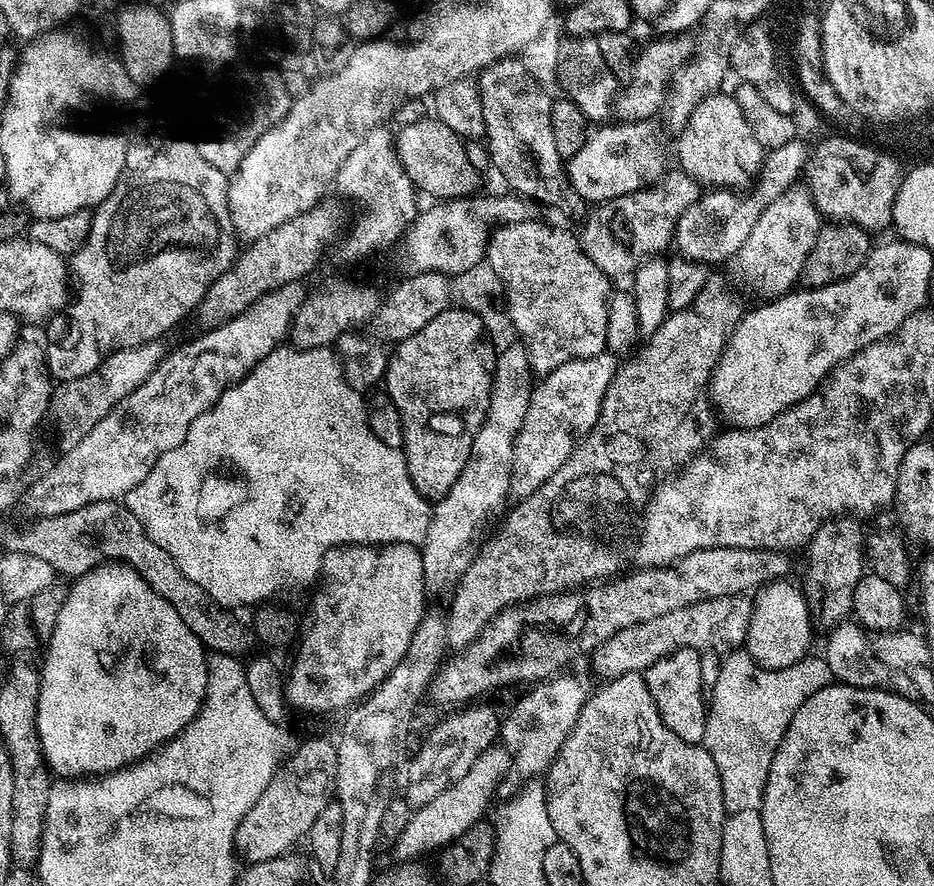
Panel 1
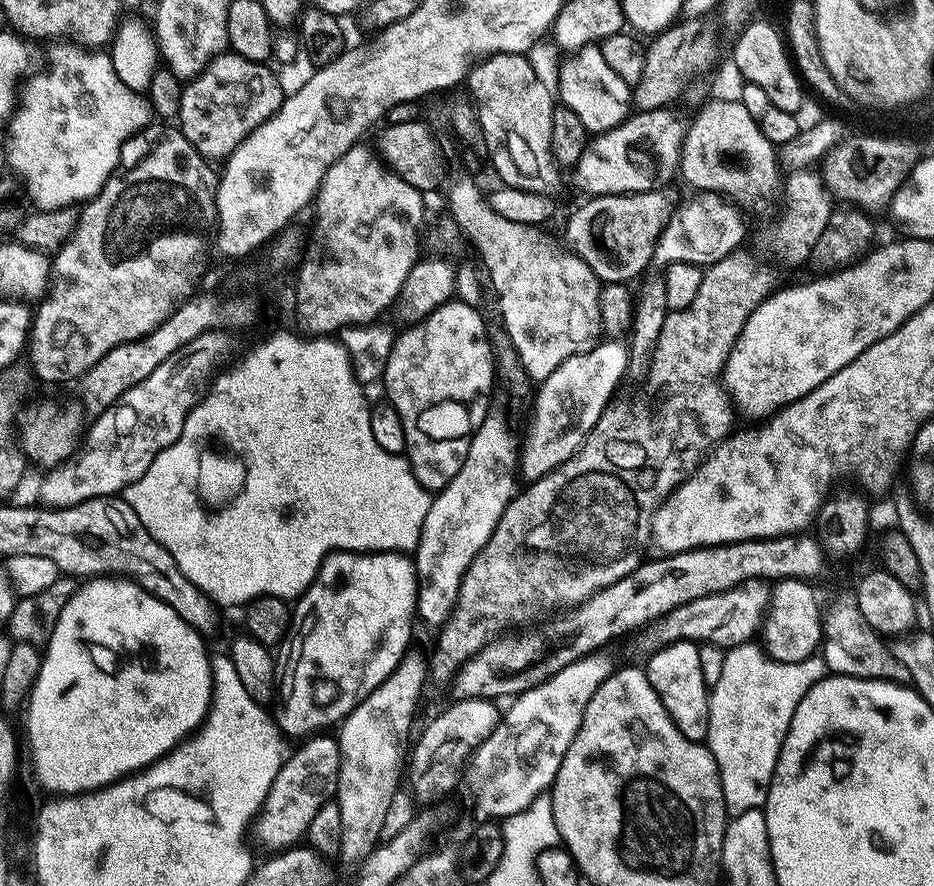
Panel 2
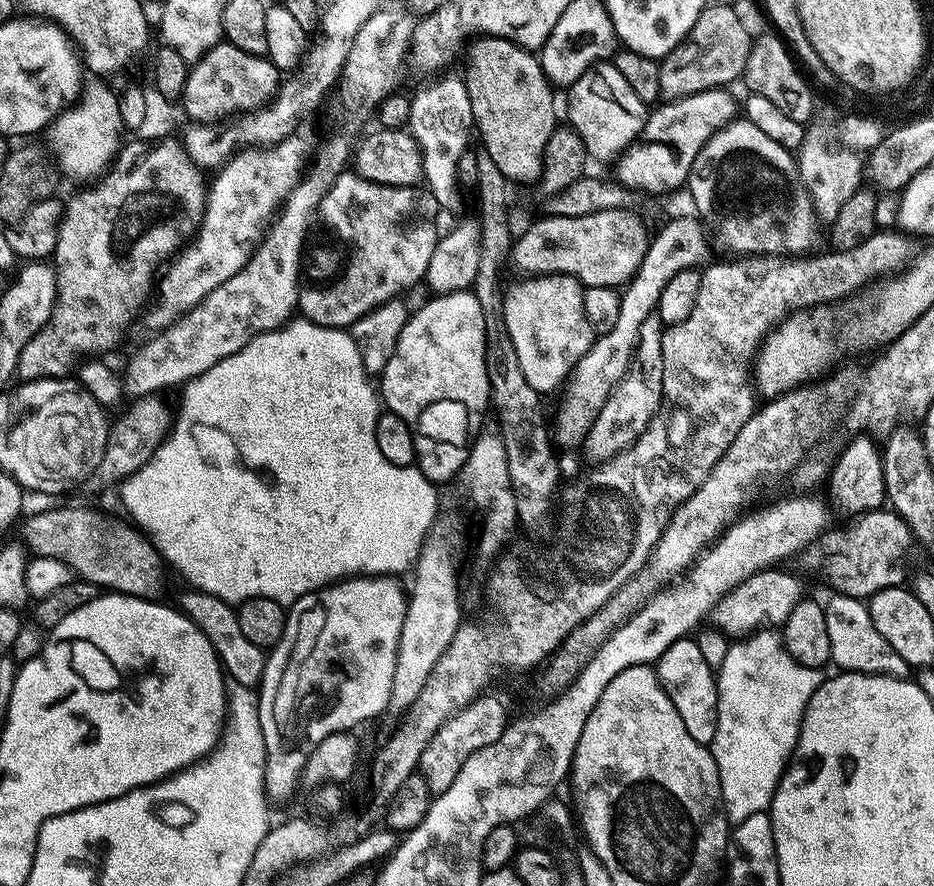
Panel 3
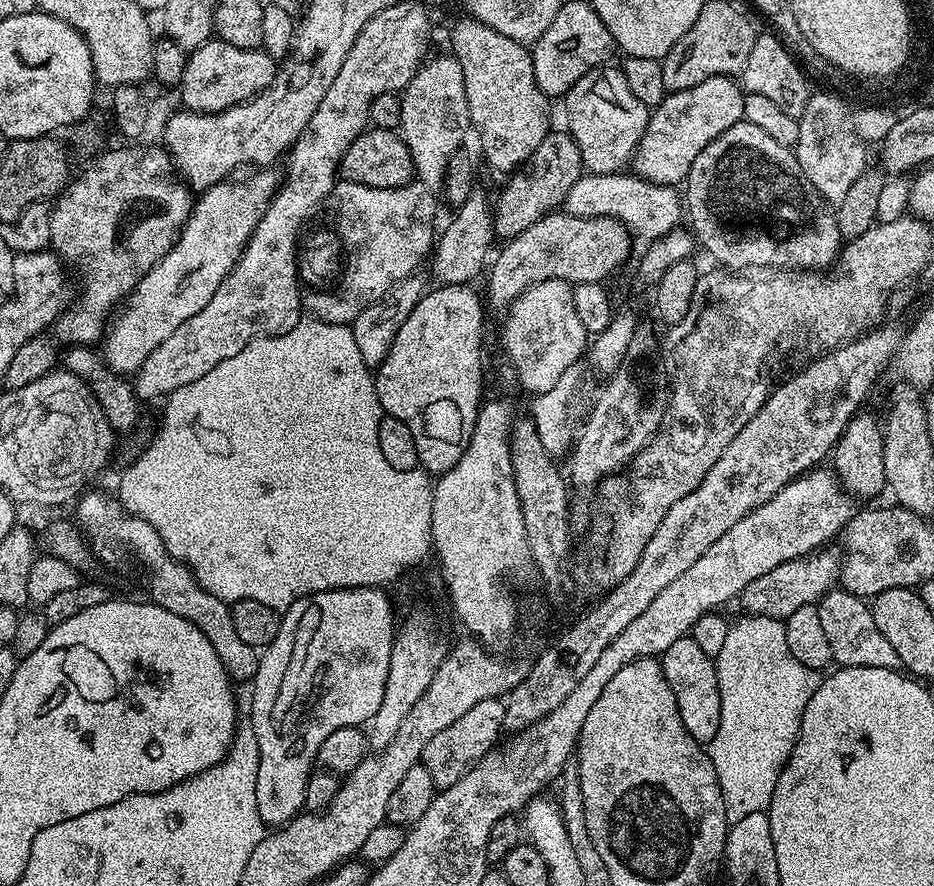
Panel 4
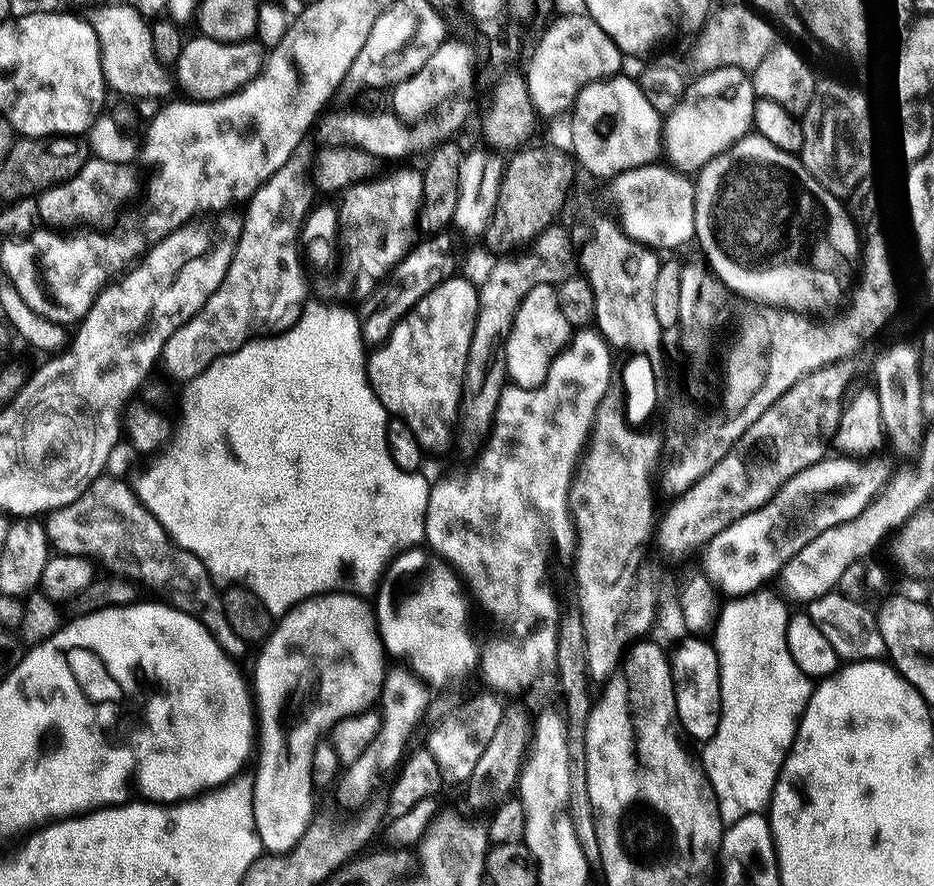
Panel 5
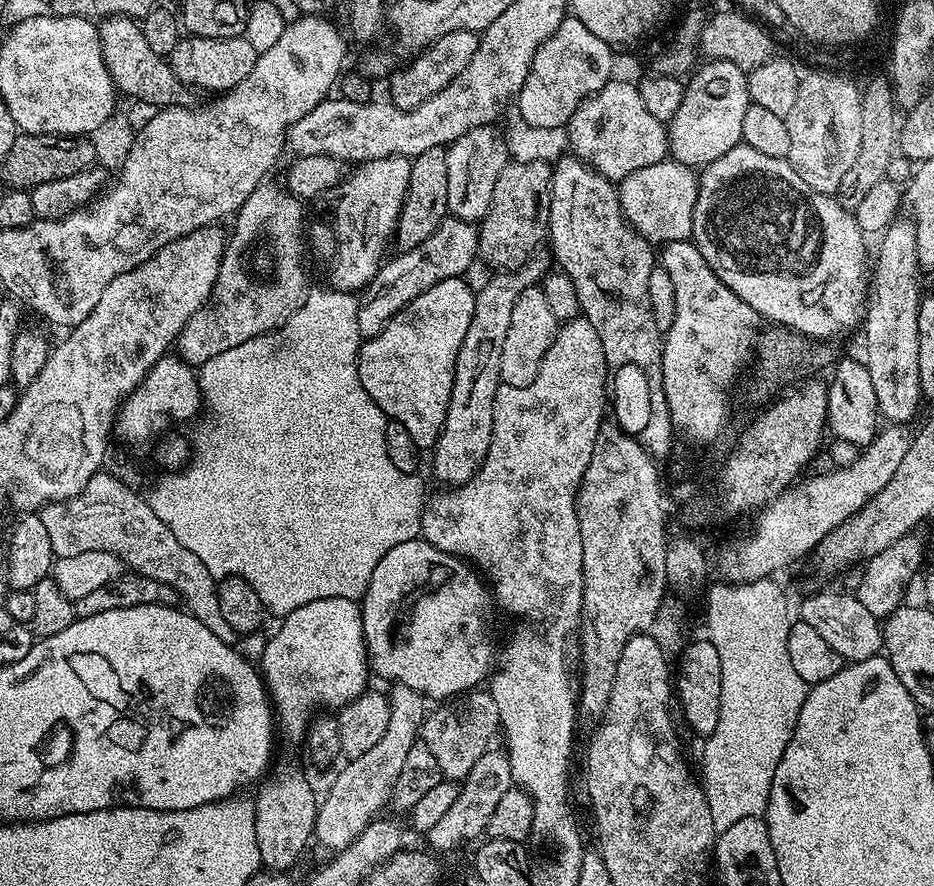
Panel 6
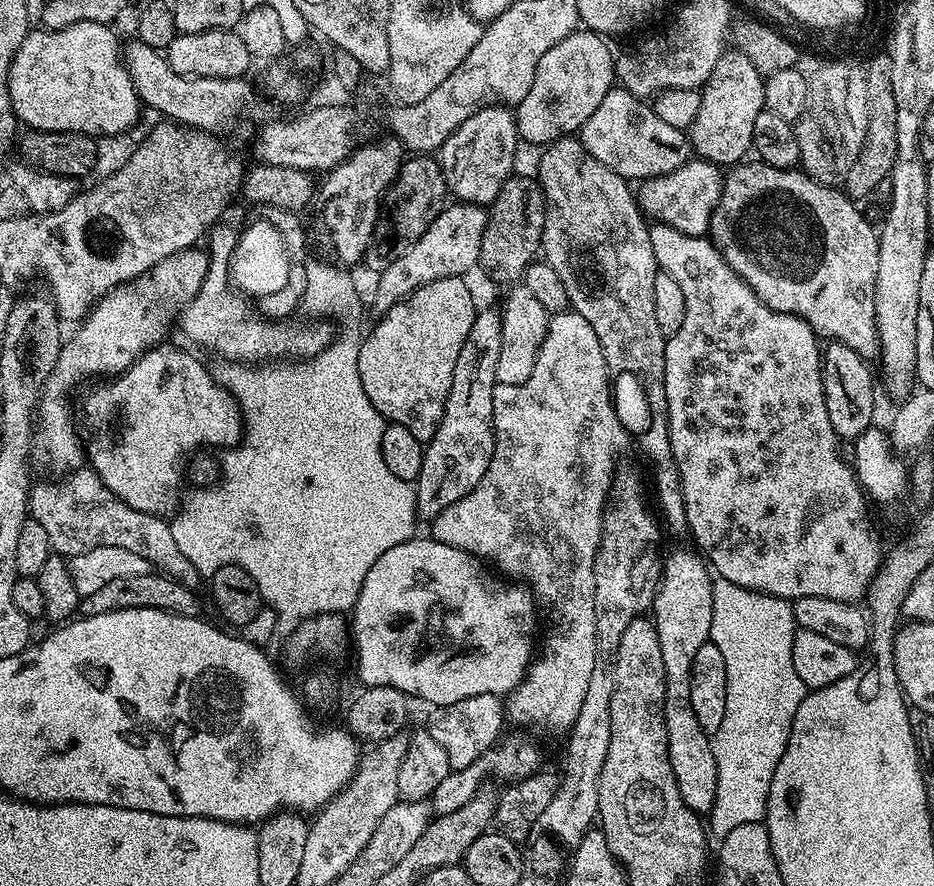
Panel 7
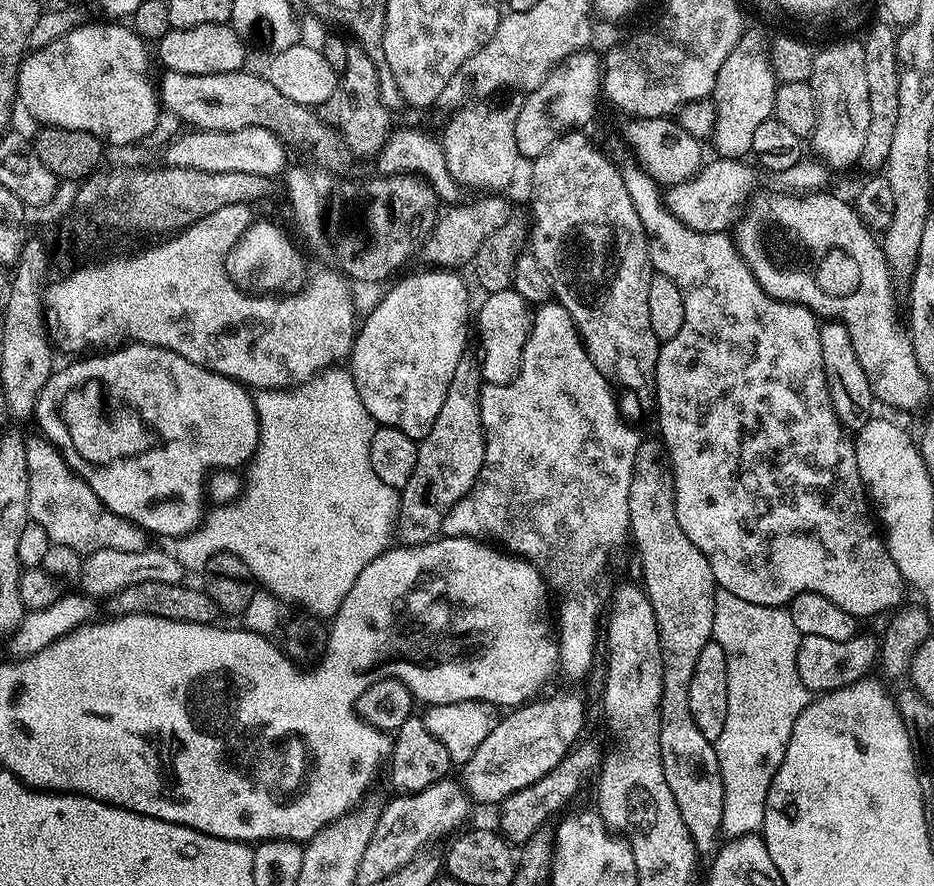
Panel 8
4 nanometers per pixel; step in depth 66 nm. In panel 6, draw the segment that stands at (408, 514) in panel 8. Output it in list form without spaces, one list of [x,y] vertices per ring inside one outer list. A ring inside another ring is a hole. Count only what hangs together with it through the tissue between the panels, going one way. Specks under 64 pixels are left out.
[[[533,258],[520,268],[497,271],[492,274],[496,276],[485,282],[484,289],[476,292],[474,318],[470,318],[470,330],[466,330],[462,350],[456,359],[446,422],[431,453],[432,472],[444,486],[467,484],[490,450],[494,430],[494,398],[502,383],[502,346],[506,346],[506,333],[510,331],[510,314],[514,314],[514,306],[522,290],[539,285],[549,271],[550,265],[546,261]]]

